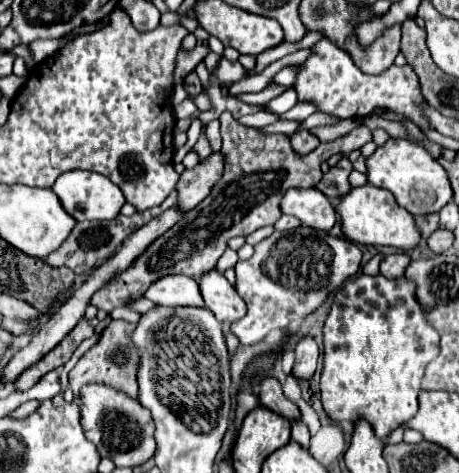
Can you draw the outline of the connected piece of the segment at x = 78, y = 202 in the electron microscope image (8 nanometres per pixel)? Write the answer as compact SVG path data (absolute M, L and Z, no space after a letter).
M70 170L60 174L60 178L54 182L52 186L54 194L60 198L60 204L64 204L64 210L68 214L72 214L72 218L76 220L112 220L124 200L124 194L120 192L120 188L116 184L112 184L108 178L104 178L102 174L96 172L84 172L84 170Z

